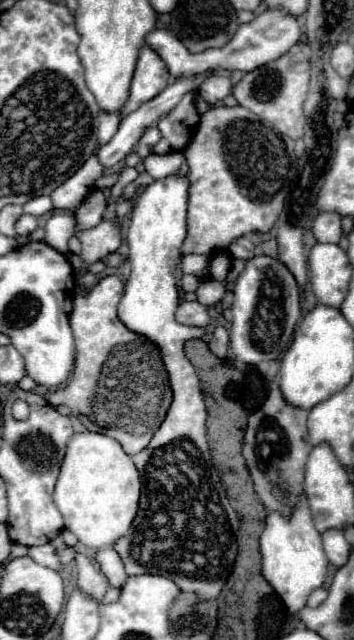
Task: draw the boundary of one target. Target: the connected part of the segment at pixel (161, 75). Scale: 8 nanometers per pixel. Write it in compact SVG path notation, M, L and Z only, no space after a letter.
M146 44L140 50L136 72L134 72L134 78L132 78L130 98L128 98L128 102L124 106L124 110L120 112L120 116L124 118L126 114L130 114L132 110L136 110L144 102L148 102L154 96L158 96L168 86L168 82L166 82L168 76L170 74L168 74L168 68L166 68L164 60L156 54L156 50L152 50Z

